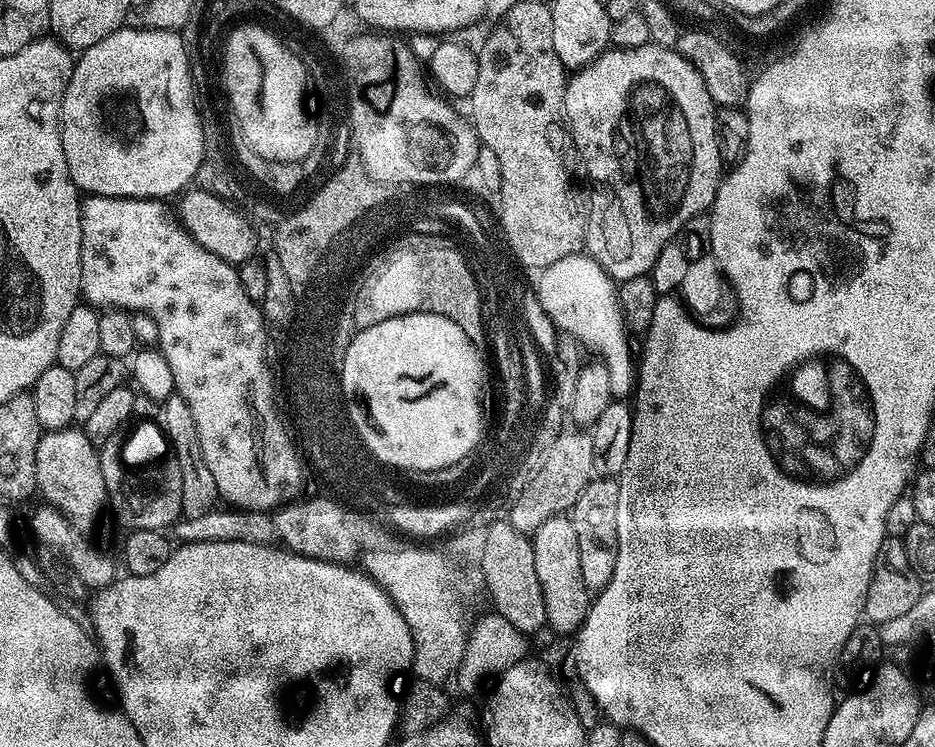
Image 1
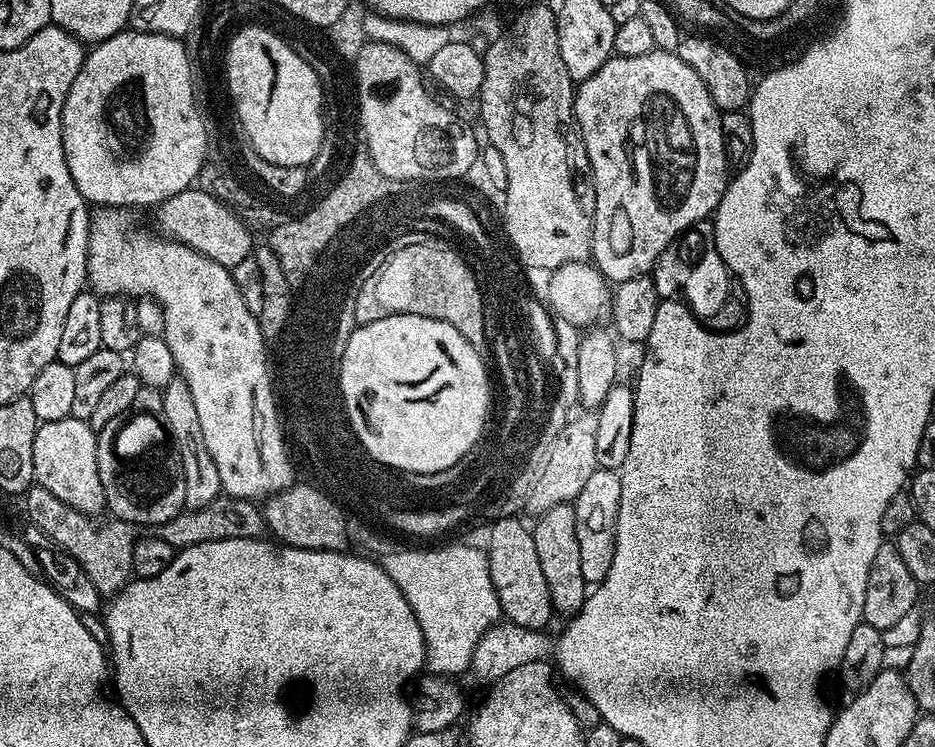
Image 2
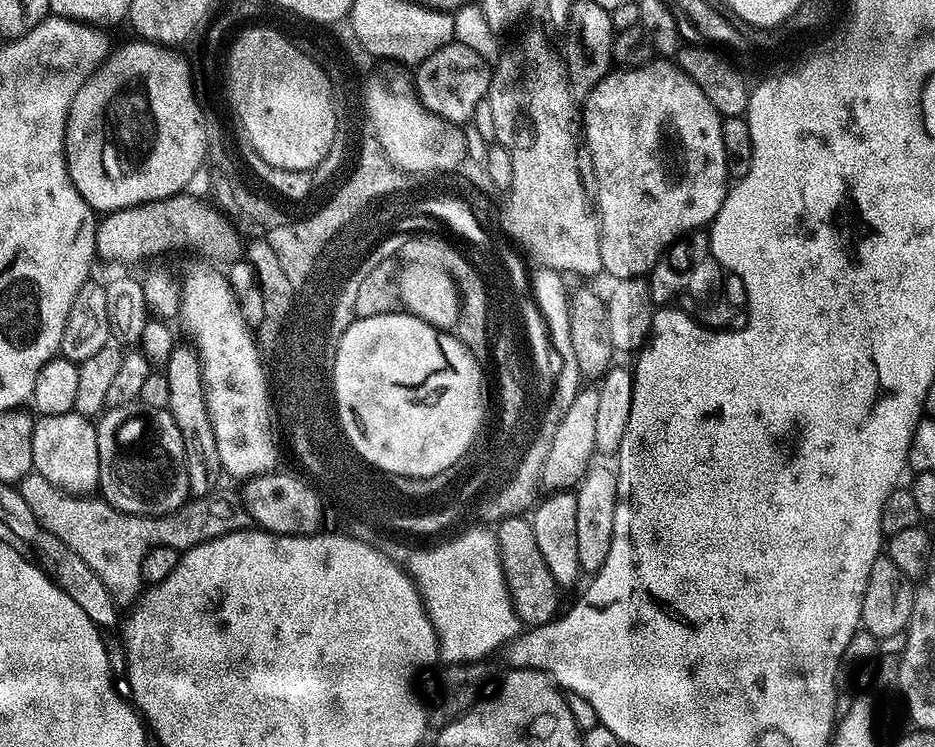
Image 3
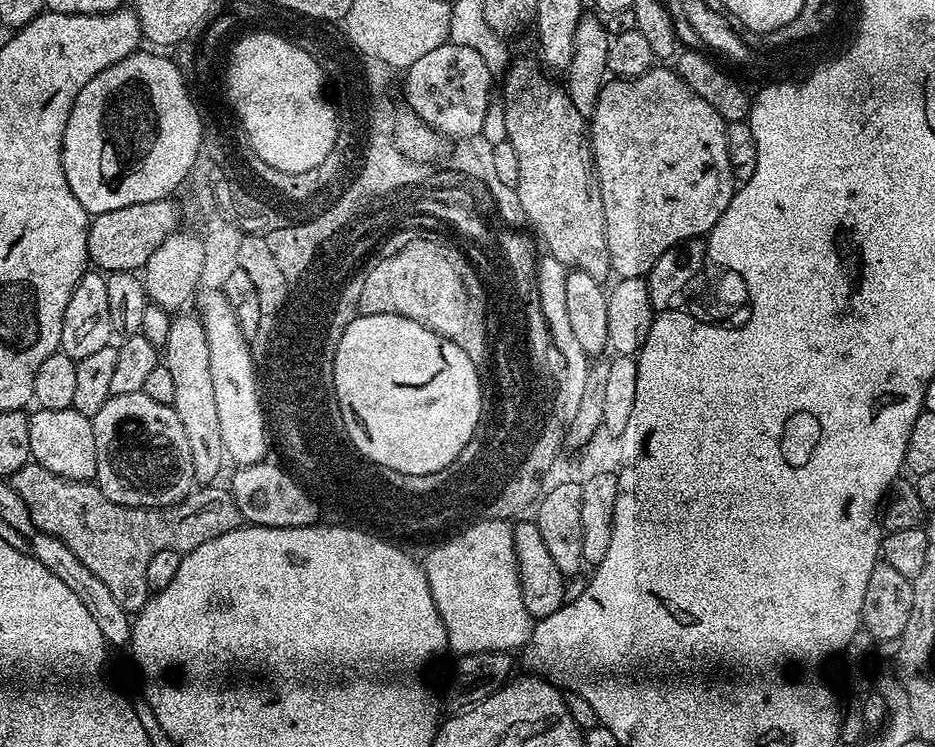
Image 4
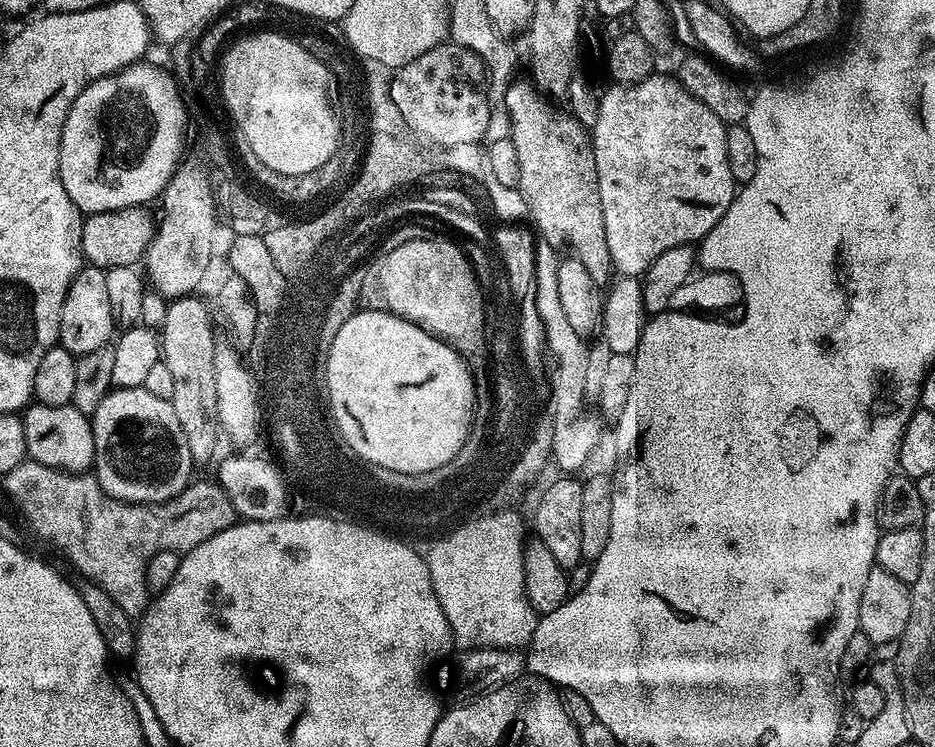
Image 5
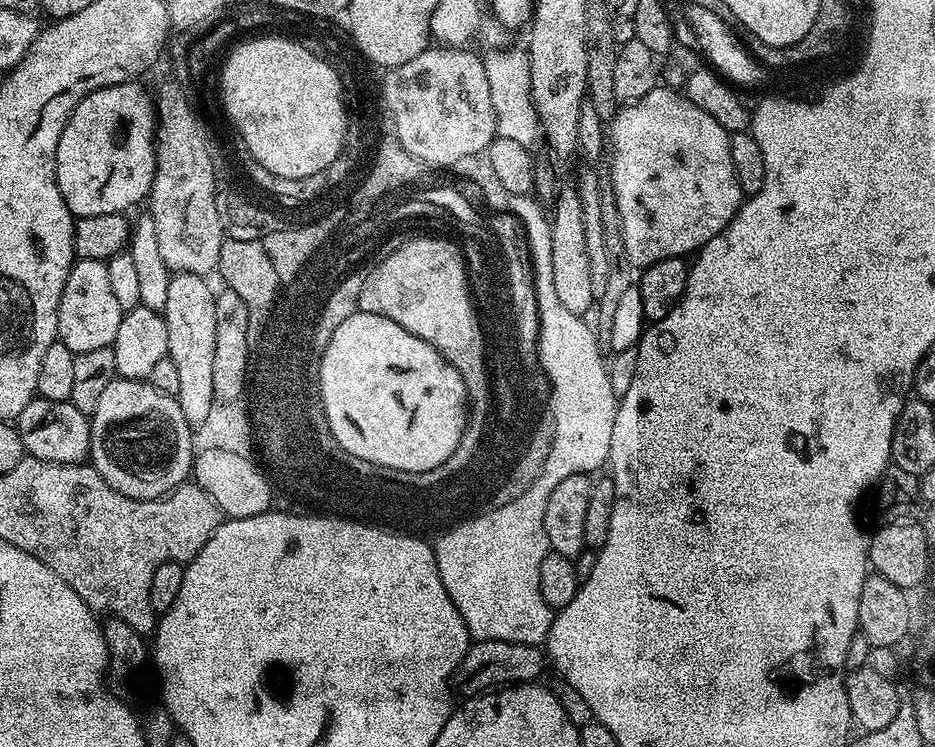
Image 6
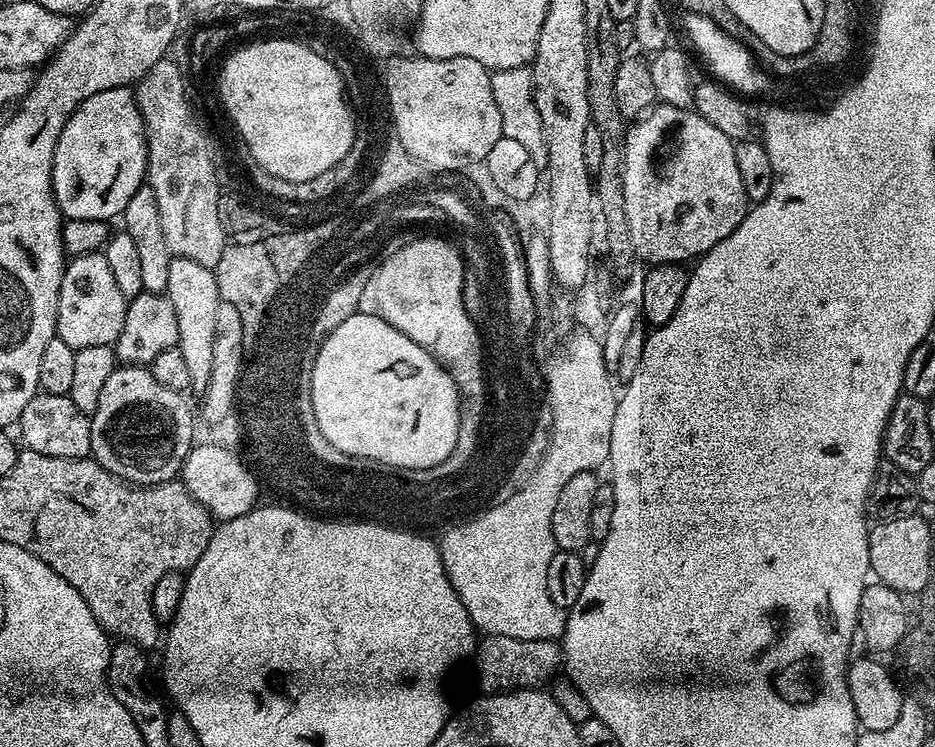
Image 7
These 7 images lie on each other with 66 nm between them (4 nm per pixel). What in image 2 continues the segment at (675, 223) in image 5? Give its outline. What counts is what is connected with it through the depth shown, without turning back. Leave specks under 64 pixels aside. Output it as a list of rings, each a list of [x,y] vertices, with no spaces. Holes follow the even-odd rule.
[[[653,50],[637,56],[618,56],[611,55],[608,61],[590,78],[579,81],[578,87],[574,92],[572,101],[572,114],[575,127],[580,127],[580,140],[584,143],[584,152],[588,155],[588,164],[592,167],[592,188],[596,191],[596,209],[591,209],[592,218],[592,255],[595,267],[600,269],[600,275],[609,282],[621,284],[626,282],[626,278],[638,278],[647,276],[651,273],[654,262],[658,262],[658,254],[670,246],[670,242],[677,240],[684,232],[689,231],[699,220],[704,220],[715,213],[720,204],[720,199],[724,189],[728,187],[730,179],[730,169],[728,159],[724,153],[724,143],[722,142],[722,126],[720,117],[722,115],[716,103],[710,98],[710,90],[678,58],[675,52],[662,52]]]

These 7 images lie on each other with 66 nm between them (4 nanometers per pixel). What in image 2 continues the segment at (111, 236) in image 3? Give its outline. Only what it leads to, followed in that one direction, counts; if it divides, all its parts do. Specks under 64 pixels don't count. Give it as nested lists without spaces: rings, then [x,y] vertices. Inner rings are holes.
[[[193,186],[174,194],[155,209],[159,231],[167,239],[198,250],[206,258],[218,262],[222,267],[231,269],[238,262],[253,255],[252,239],[254,233],[247,229],[244,220],[219,195],[204,192],[200,186]]]

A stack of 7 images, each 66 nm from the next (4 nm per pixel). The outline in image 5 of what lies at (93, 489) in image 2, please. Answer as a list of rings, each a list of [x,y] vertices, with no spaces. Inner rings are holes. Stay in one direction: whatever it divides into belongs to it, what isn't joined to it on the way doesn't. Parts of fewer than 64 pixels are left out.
[[[35,402],[23,409],[26,450],[31,459],[47,468],[59,468],[61,472],[87,473],[95,465],[94,434],[89,417],[80,413],[71,404],[46,406]]]

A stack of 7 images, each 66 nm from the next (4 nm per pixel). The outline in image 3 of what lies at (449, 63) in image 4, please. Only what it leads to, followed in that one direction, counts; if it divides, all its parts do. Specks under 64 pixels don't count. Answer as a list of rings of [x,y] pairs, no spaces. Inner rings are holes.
[[[455,42],[442,46],[430,54],[415,69],[414,87],[416,95],[434,114],[452,119],[471,121],[476,107],[485,103],[488,86],[492,77],[489,61],[482,58],[470,46],[462,46]]]

